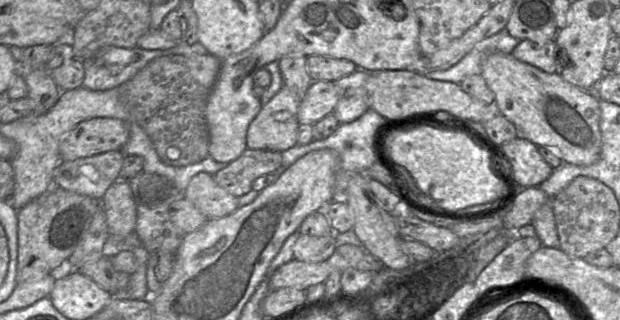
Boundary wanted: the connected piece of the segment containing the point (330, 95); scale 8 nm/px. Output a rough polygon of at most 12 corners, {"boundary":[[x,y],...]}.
{"boundary":[[313,81],[298,108],[299,124],[334,112],[334,82]]}

